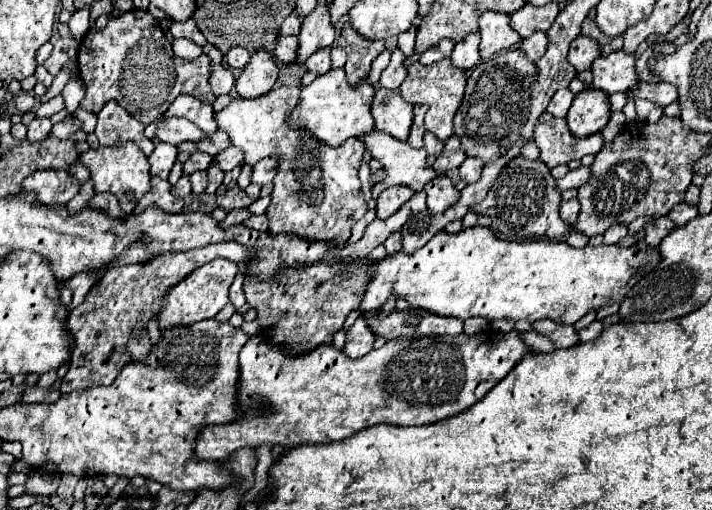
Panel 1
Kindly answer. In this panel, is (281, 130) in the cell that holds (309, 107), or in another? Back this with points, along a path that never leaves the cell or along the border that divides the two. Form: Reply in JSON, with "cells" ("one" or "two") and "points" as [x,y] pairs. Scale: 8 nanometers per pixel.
{"cells":"two","points":[[301,87],[299,104],[294,108],[289,123],[294,128],[300,127],[310,131],[311,135],[315,136],[315,139],[328,144]]}

